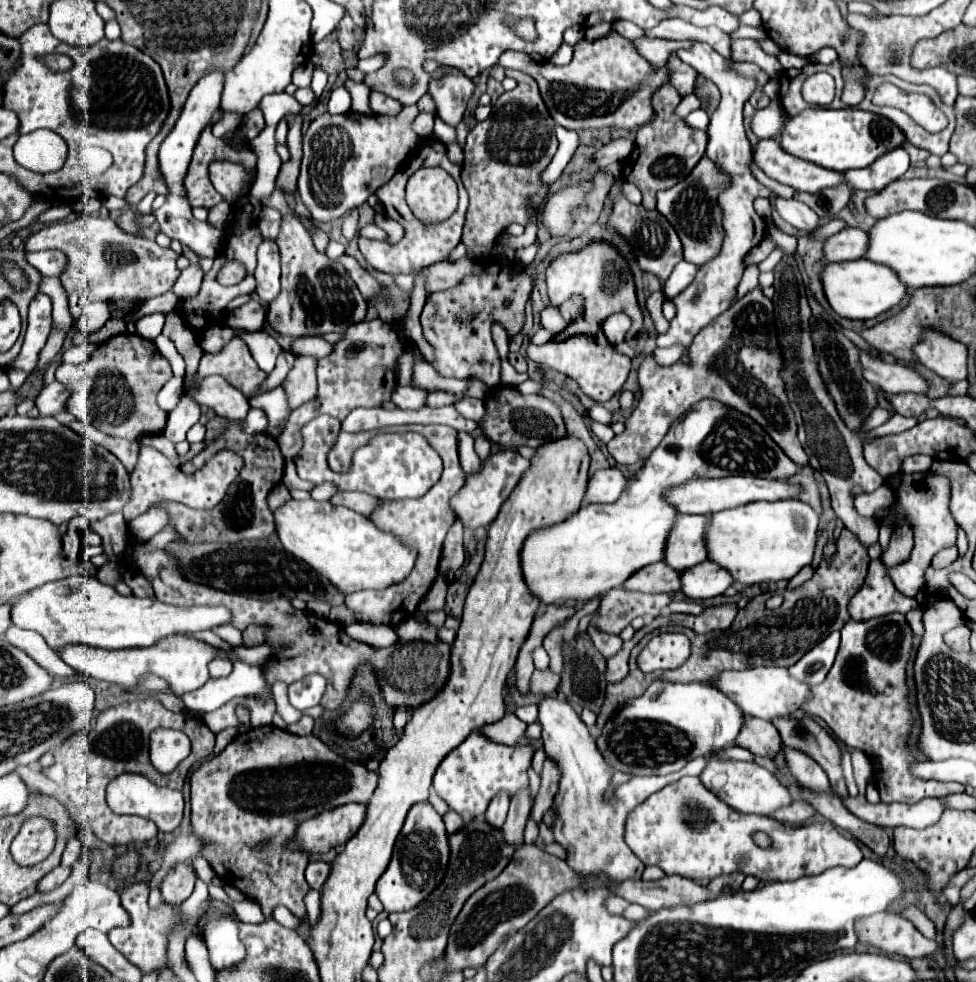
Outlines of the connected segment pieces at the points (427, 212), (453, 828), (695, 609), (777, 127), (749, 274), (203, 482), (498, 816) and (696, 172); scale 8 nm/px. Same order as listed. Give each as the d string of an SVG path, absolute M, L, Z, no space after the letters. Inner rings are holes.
M425 167L411 175L407 183L407 205L425 225L449 219L457 209L457 185L439 167Z
M449 811L445 815L445 827L449 833L459 833L459 829L463 829L463 819L461 815L457 815L455 811Z
M681 599L681 601L671 601L669 609L671 609L673 613L691 613L691 615L699 615L699 613L703 611L703 605L697 603L697 601L685 601L685 599Z
M775 99L767 107L755 109L755 115L751 119L751 131L759 139L775 137L781 131L785 119L787 119L787 113L783 113L783 105L779 105L779 99Z
M751 265L751 267L745 269L745 275L743 275L743 279L741 279L739 287L737 287L737 299L743 297L745 293L749 293L751 289L755 289L757 283L759 283L759 267Z
M141 447L139 461L131 473L131 497L129 497L127 505L123 507L123 517L129 525L135 517L145 513L151 505L161 503L161 501L177 501L177 503L189 505L193 509L213 509L215 505L219 505L219 501L223 501L231 481L235 481L235 477L239 477L241 469L243 469L243 459L235 451L223 449L223 451L215 453L203 465L203 469L199 469L191 475L183 475L181 469L177 469L163 453L159 453L153 447Z
M501 793L501 795L497 795L497 797L489 803L487 813L485 813L485 821L487 821L491 827L501 829L505 817L507 817L507 809L509 809L509 799Z
M703 157L695 165L689 177L679 181L675 187L657 193L657 211L663 213L663 217L667 217L673 229L679 233L685 261L703 265L705 261L709 261L719 253L719 247L723 243L723 225L721 225L721 209L717 205L717 197L725 187L727 187L727 177L721 173L719 165Z

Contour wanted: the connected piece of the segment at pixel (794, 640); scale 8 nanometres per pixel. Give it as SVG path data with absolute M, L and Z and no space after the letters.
M843 529L837 539L837 549L839 549L837 555L833 559L823 561L807 583L803 583L799 589L783 591L785 601L781 603L781 607L777 607L773 611L767 609L765 601L773 593L761 593L747 607L739 609L737 619L731 623L729 629L723 629L723 631L717 629L717 631L701 635L701 633L693 633L691 629L683 627L683 633L691 639L693 653L679 669L643 673L637 667L637 663L635 663L637 653L645 647L645 643L653 635L657 635L661 631L649 633L631 651L629 675L621 683L607 685L603 709L597 715L597 725L605 723L613 715L613 711L619 709L629 697L639 697L655 679L673 681L673 683L691 683L691 681L709 683L709 681L713 681L715 675L719 675L721 671L727 671L727 669L747 669L747 667L757 667L757 665L775 665L775 667L795 665L811 647L815 647L819 641L823 641L823 637L827 637L833 631L839 631L847 623L847 619L849 619L847 603L865 581L867 567L869 567L869 555L867 555L867 547L861 541L857 541L855 533L851 533L849 529Z

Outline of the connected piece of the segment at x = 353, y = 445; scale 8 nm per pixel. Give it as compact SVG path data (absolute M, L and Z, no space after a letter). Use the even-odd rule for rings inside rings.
M339 433L339 439L335 443L335 447L329 453L329 467L335 473L347 473L347 469L351 469L351 457L355 453L355 449L367 445L367 441L373 437L373 433Z

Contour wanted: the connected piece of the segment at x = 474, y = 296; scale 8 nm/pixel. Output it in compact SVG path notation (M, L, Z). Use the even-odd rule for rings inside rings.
M489 261L487 273L481 277L465 277L457 287L439 291L427 297L427 303L421 313L421 325L425 339L435 347L437 361L435 369L443 377L467 379L477 377L489 387L499 385L499 353L491 337L491 323L501 321L509 335L517 335L523 327L525 301L531 293L533 281L527 273L515 263L505 265ZM503 301L513 301L515 309L505 309Z

